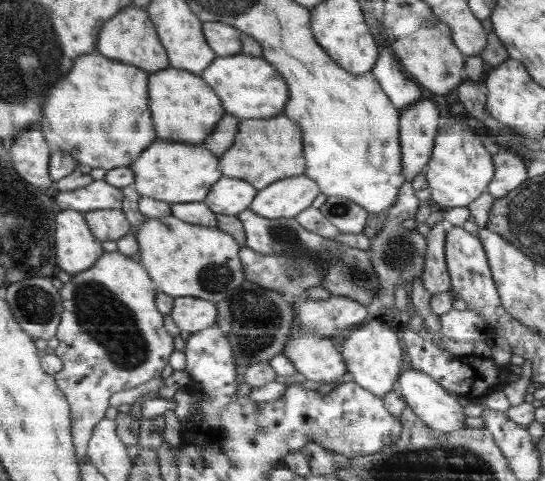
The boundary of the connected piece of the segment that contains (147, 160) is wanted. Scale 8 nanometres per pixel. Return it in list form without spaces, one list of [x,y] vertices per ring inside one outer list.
[[[155,140],[130,167],[135,173],[133,183],[139,196],[177,204],[205,199],[210,194],[210,188],[223,177],[217,164],[219,159],[203,144]]]

